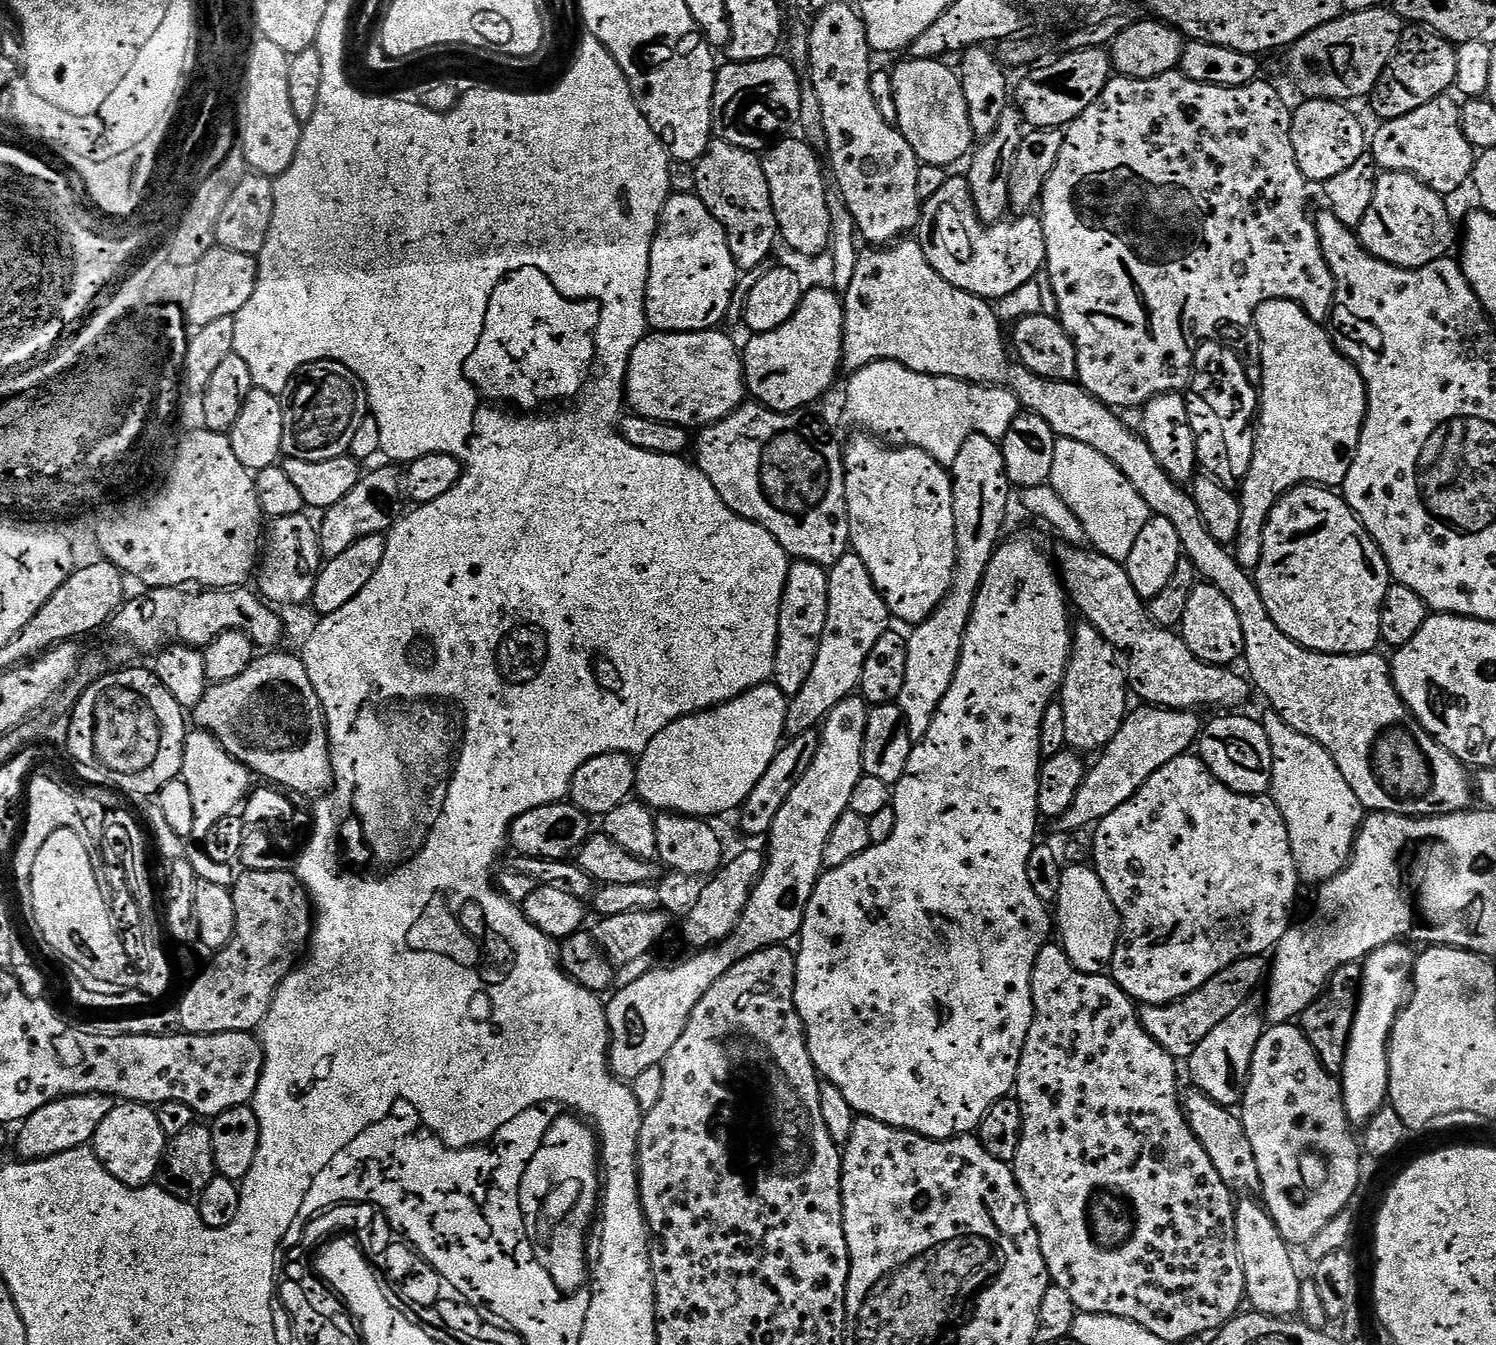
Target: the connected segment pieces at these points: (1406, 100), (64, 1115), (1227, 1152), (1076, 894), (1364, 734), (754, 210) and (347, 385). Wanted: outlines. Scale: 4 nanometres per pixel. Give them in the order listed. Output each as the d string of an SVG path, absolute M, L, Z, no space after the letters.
M1420 26L1405 31L1396 53L1390 58L1386 70L1372 87L1370 101L1381 121L1402 118L1418 106L1426 106L1434 98L1445 95L1456 83L1456 48L1452 41L1429 32Z
M82 1094L58 1098L42 1106L42 1110L34 1110L34 1114L26 1117L19 1125L20 1133L14 1136L17 1157L20 1160L41 1160L54 1154L66 1154L66 1150L91 1145L98 1126L102 1126L102 1118L110 1114L112 1107L114 1100L111 1096Z
M1195 1090L1183 1093L1182 1107L1184 1117L1194 1130L1194 1138L1202 1142L1202 1150L1210 1154L1210 1162L1214 1162L1214 1170L1222 1174L1222 1182L1241 1188L1241 1193L1248 1194L1253 1190L1259 1189L1260 1175L1258 1174L1258 1161L1254 1158L1254 1150L1250 1147L1250 1138L1246 1138L1244 1123L1239 1115L1231 1108L1223 1108L1218 1102L1211 1100L1206 1094Z
M1088 864L1067 865L1060 874L1054 907L1054 928L1056 924L1056 932L1060 935L1058 943L1064 949L1066 958L1080 972L1103 973L1111 965L1112 951L1116 948L1118 940L1114 935L1114 924L1108 921L1108 895L1095 867Z
M901 238L887 246L872 246L867 250L869 252L861 251L857 255L854 278L851 279L849 289L842 293L842 368L845 373L857 372L859 368L865 368L879 360L889 360L918 374L1007 388L1014 394L1014 398L1018 398L1021 409L1038 414L1038 418L1042 418L1042 422L1046 422L1046 426L1054 430L1057 438L1082 442L1082 446L1094 446L1098 454L1110 458L1110 462L1114 462L1114 466L1118 466L1118 470L1126 474L1130 486L1134 486L1138 494L1142 494L1142 502L1146 502L1149 513L1166 518L1166 522L1171 522L1174 530L1178 530L1183 555L1195 566L1197 573L1207 583L1222 590L1222 594L1226 594L1230 606L1234 606L1238 614L1238 622L1242 622L1242 660L1243 663L1248 663L1247 675L1255 691L1257 688L1268 699L1267 707L1280 716L1286 726L1290 726L1298 734L1306 734L1306 738L1318 742L1328 751L1338 770L1342 770L1342 778L1350 782L1350 790L1354 790L1361 808L1369 813L1389 812L1399 816L1445 816L1467 812L1473 807L1474 788L1470 783L1469 769L1461 764L1453 752L1443 748L1404 705L1404 699L1398 694L1396 684L1392 681L1389 661L1379 651L1363 652L1360 656L1331 656L1325 652L1311 652L1308 648L1302 648L1286 634L1282 634L1282 630L1274 626L1249 569L1243 568L1225 545L1210 538L1210 530L1206 530L1206 522L1202 522L1202 514L1198 514L1194 498L1172 480L1170 474L1162 470L1162 466L1158 466L1154 450L1150 450L1139 431L1131 432L1116 417L1119 415L1113 409L1091 396L1080 383L1047 380L1034 374L1023 364L1014 362L1006 343L1006 332L1000 329L1000 320L992 309L995 307L980 296L958 290L958 286L950 286L950 282L946 282L946 278L942 278L942 274L938 274L938 270L934 270L930 262L926 262L926 254L922 254L919 240Z
M713 139L706 154L694 168L695 195L724 227L730 254L741 273L763 265L772 247L778 244L776 215L770 198L770 186L766 182L764 162L752 152L755 151L728 144L725 140Z
M319 360L299 368L286 386L282 403L281 453L287 459L302 462L326 462L345 455L350 442L354 442L358 426L362 426L364 417L369 415L368 396L360 379L333 360Z

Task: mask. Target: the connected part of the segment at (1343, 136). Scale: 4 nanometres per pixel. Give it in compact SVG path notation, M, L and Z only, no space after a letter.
M1305 99L1304 104L1295 105L1292 114L1292 129L1290 130L1290 142L1294 148L1294 158L1298 162L1298 170L1309 182L1323 182L1334 178L1334 174L1342 174L1342 170L1354 166L1358 158L1366 155L1366 132L1364 136L1364 124L1351 112L1347 103L1338 100L1310 100Z

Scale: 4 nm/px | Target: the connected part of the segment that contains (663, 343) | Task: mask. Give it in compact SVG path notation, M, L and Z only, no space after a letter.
M724 330L706 332L649 331L634 346L628 359L626 404L635 415L667 424L677 424L689 430L707 428L730 415L746 400L744 362L741 349Z

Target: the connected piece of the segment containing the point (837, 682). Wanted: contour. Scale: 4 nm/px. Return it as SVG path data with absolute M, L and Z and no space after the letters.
M854 554L843 556L827 573L829 608L821 645L814 660L814 668L796 696L788 701L786 732L789 737L801 736L819 729L827 720L830 710L860 687L862 666L874 650L874 642L889 631L890 613L882 594L870 578L870 570Z

